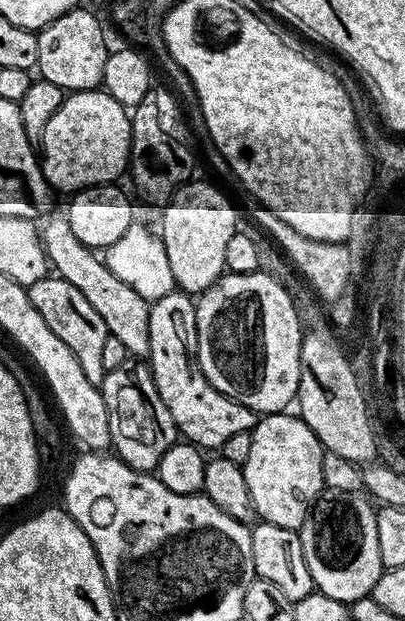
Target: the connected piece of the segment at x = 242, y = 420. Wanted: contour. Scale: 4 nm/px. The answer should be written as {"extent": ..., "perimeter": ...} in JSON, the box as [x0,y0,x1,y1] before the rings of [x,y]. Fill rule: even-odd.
{"extent":[148,290,260,450],"perimeter":[[[175,290],[150,304],[148,342],[148,363],[156,390],[164,406],[168,406],[172,422],[189,443],[197,444],[203,450],[221,450],[228,438],[254,431],[260,419],[259,413],[216,390],[198,364],[196,304],[187,293]]]}

